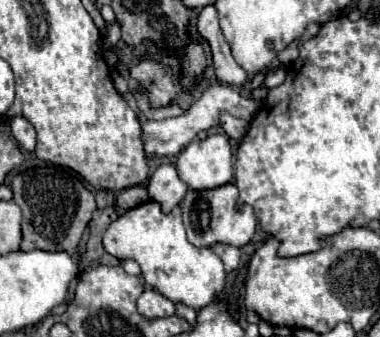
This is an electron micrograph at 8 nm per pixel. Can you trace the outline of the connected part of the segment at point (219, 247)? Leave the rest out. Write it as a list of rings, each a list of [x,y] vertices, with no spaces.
[[[213,244],[213,252],[223,260],[225,272],[233,272],[239,266],[239,248],[229,244]]]

